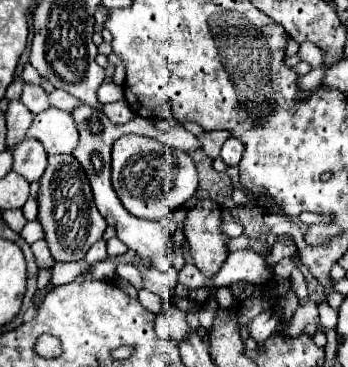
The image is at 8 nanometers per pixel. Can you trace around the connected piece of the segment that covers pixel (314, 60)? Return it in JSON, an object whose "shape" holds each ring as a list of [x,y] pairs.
{"shape":[[[303,42],[300,45],[298,55],[301,61],[305,61],[314,69],[323,63],[322,50],[311,42]]]}

